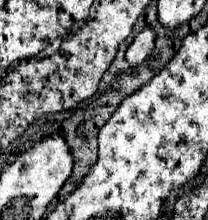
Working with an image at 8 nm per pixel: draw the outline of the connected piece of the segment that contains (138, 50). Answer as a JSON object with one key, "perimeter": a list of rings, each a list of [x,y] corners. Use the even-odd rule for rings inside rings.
{"perimeter":[[[149,26],[133,38],[133,42],[125,52],[125,58],[129,64],[141,64],[153,52],[153,48],[155,48],[155,30]]]}

